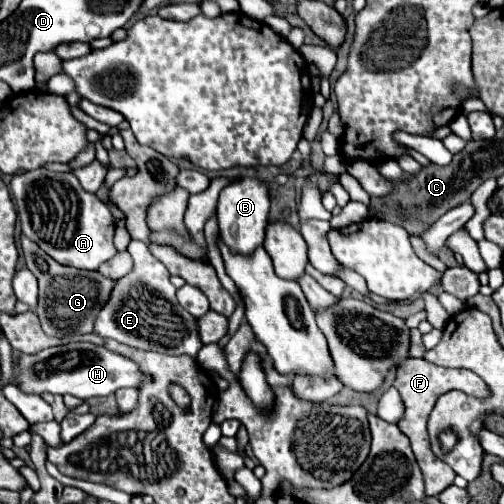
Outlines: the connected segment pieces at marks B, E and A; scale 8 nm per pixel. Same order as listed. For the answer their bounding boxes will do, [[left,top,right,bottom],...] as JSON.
[[217,177,269,255],[95,241,203,357],[11,169,117,271]]

